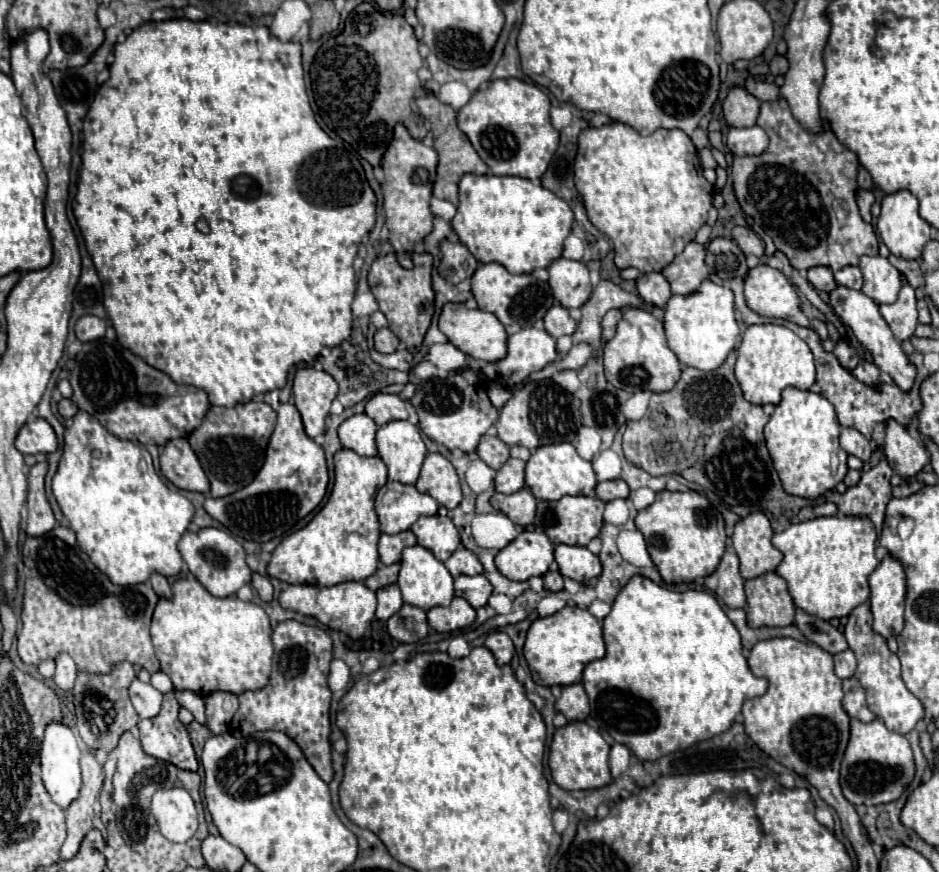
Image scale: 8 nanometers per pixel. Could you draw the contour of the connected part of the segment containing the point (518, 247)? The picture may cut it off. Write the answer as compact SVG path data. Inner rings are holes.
M464 175L460 181L460 211L452 219L452 227L460 241L480 263L500 263L510 273L532 273L538 267L548 267L562 257L564 239L572 231L574 213L566 201L556 197L542 185L534 185L524 177L498 175Z

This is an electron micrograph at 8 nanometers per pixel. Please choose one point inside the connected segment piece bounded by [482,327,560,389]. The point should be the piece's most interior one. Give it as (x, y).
(529, 350)

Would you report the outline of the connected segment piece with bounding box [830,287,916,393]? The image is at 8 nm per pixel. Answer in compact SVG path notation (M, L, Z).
M836 287L832 293L830 293L830 305L834 309L834 313L842 319L844 325L848 325L852 329L852 333L856 335L856 339L860 341L860 345L864 345L872 359L874 359L874 365L880 369L880 371L886 371L894 383L904 391L908 393L912 387L914 387L914 379L916 379L916 365L910 361L910 357L904 353L900 341L894 337L890 325L884 321L884 317L880 317L880 311L878 311L878 305L866 297L862 291L854 291L854 289L848 289L848 287Z

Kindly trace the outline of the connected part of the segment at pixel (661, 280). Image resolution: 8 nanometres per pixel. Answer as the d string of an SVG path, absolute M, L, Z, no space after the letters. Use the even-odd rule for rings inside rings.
M656 271L642 275L636 281L636 289L644 301L654 303L656 307L664 307L668 303L668 299L672 297L672 289L670 289L666 277L662 273L656 273Z

